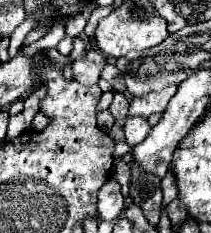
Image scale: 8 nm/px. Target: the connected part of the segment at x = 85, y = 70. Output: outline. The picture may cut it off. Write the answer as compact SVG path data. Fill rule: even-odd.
M91 42L91 48L89 48L87 56L73 62L73 66L71 66L73 68L73 78L83 86L97 84L103 64L105 64L103 54L95 48L95 42Z

